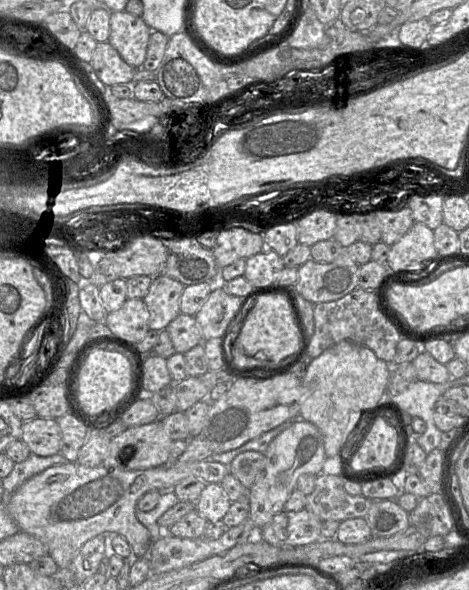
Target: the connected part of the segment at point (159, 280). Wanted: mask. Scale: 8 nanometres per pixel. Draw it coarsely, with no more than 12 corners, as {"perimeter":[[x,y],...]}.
{"perimeter":[[152,277],[143,301],[149,329],[162,331],[180,314],[184,285]]}

